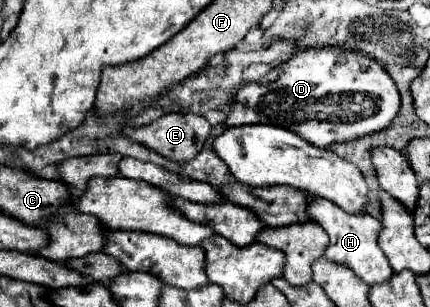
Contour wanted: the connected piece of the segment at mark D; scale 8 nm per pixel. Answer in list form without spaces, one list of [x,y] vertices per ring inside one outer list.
[[[343,47],[303,49],[263,79],[241,85],[225,125],[271,123],[295,131],[315,147],[329,147],[335,141],[351,141],[385,129],[395,119],[399,103],[399,91],[387,71],[365,53]]]

